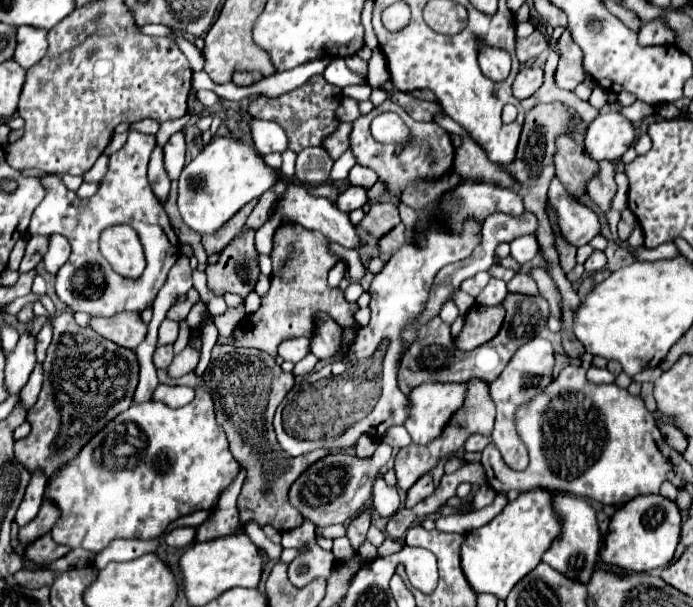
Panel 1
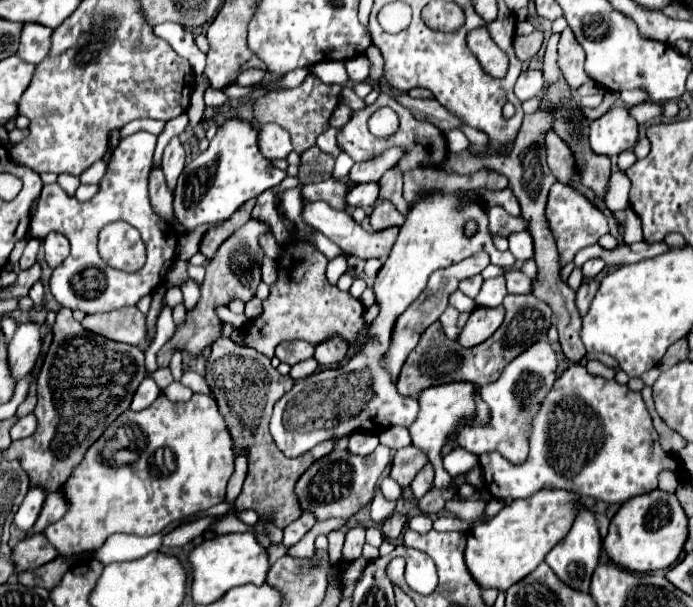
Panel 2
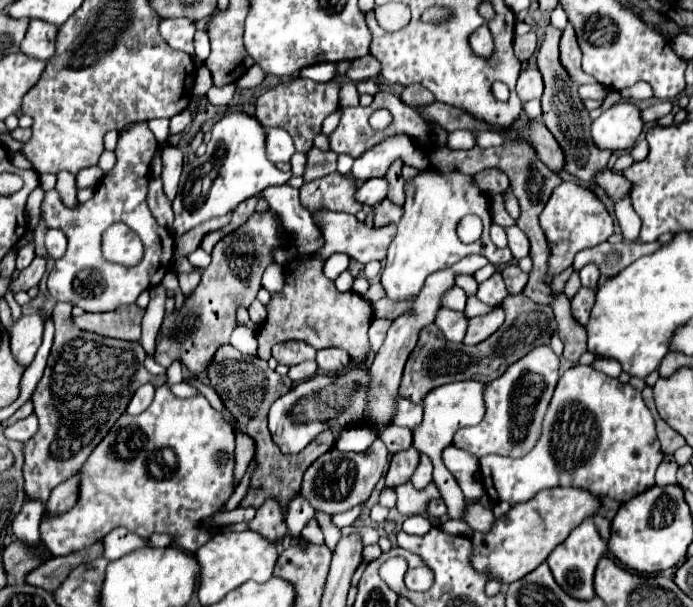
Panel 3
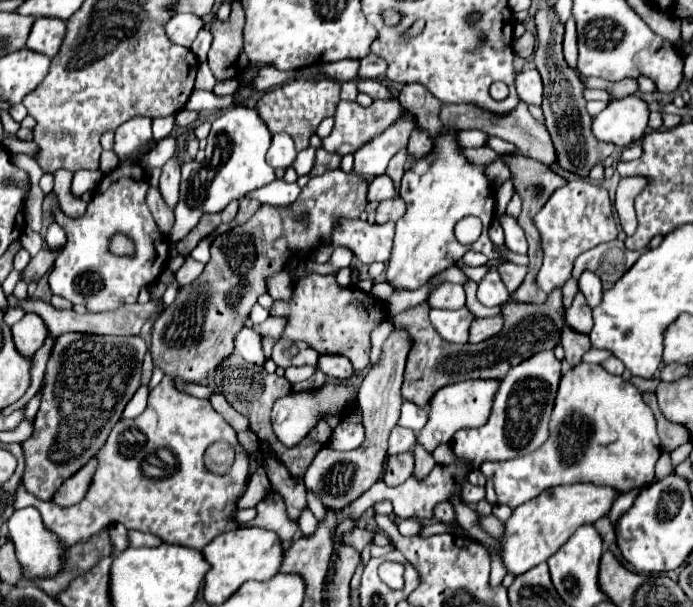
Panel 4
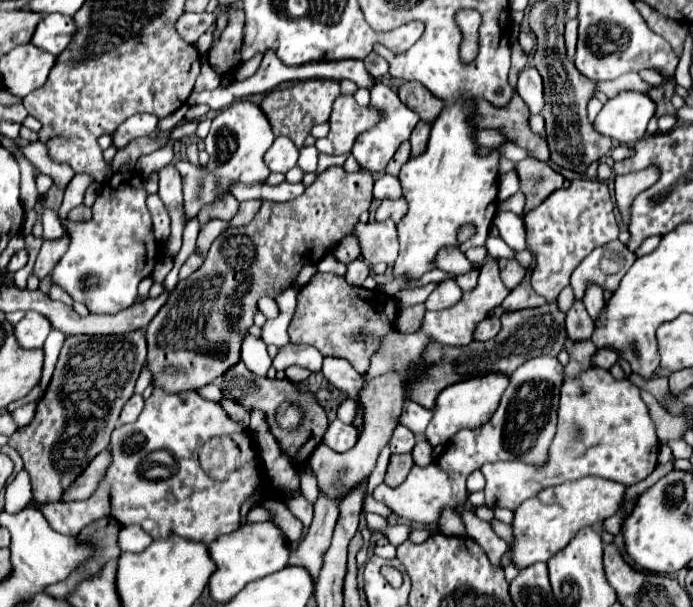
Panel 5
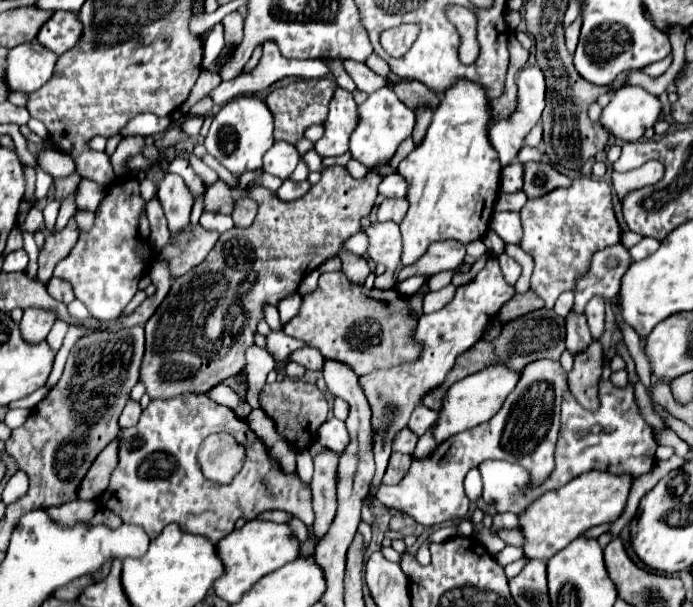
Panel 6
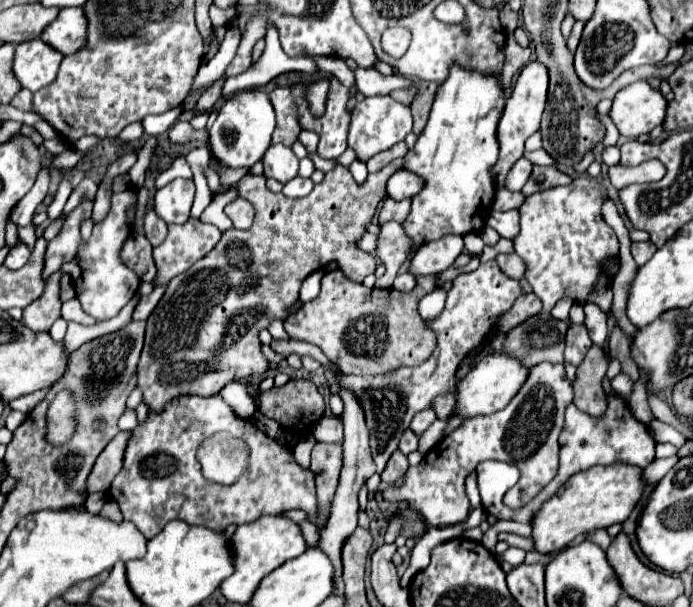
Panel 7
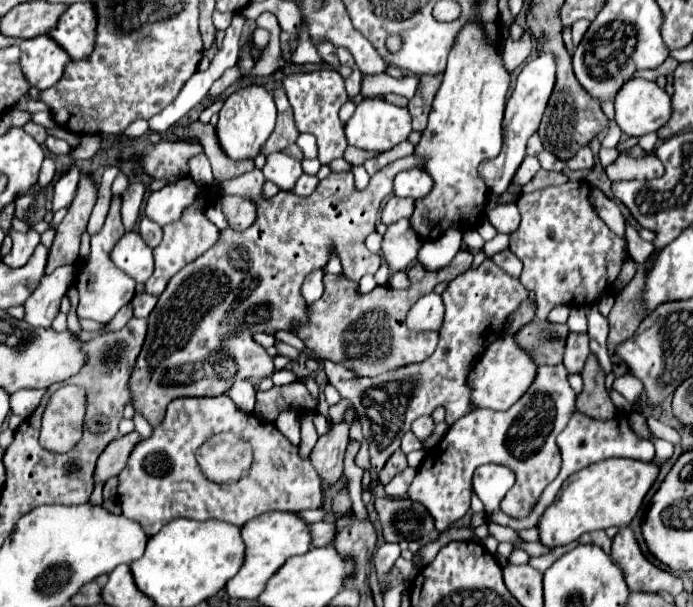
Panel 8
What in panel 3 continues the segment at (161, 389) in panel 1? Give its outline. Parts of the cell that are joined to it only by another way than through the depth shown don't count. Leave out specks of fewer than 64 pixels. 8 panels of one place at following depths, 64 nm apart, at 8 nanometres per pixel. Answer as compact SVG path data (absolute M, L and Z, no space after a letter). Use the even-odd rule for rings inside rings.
M180 382L180 384L174 384L170 386L170 392L176 396L176 398L190 398L190 396L196 396L196 388L186 384L186 382Z

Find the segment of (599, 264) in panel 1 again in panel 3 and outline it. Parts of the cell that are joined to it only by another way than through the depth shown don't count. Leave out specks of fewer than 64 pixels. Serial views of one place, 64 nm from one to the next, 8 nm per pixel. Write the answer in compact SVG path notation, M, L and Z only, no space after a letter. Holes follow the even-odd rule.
M588 264L580 270L580 280L582 280L582 286L586 288L596 288L598 278L600 278L600 270L596 268L596 264Z

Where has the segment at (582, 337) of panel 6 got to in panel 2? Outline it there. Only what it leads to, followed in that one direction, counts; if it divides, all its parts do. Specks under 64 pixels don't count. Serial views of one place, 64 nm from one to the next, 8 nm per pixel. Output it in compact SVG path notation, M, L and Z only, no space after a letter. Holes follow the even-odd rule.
M584 280L582 286L580 286L578 292L576 292L576 306L578 306L578 310L580 310L580 316L584 316L584 314L588 312L594 294L596 294L596 282Z

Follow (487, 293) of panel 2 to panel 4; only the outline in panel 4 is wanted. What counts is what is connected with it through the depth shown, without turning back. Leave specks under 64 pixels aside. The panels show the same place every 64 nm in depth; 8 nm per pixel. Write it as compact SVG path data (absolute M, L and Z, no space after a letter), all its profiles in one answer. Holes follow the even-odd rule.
M490 268L486 278L478 284L478 300L484 306L502 306L510 298L506 286L500 280L500 274L496 268Z

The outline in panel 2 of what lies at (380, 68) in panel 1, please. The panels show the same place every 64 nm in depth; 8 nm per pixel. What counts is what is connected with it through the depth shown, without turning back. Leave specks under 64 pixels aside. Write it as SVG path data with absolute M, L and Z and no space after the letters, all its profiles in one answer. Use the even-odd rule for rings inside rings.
M370 46L366 52L368 60L370 60L370 80L380 82L384 78L384 58L380 56L376 46Z

